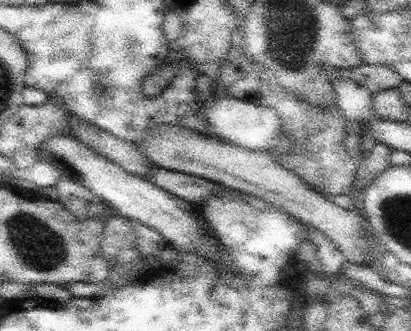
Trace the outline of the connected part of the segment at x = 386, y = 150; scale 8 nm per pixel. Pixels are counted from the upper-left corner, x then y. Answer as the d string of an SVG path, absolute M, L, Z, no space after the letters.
M377 142L371 152L367 153L363 158L359 158L358 171L349 197L359 201L360 196L367 190L373 180L390 167L392 150L393 148L390 146Z

